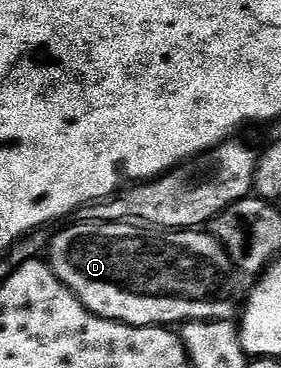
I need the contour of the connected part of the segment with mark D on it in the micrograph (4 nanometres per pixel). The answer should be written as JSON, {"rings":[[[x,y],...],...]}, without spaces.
{"rings":[[[83,222],[72,224],[61,230],[57,236],[51,237],[46,249],[47,263],[51,264],[54,274],[77,296],[88,311],[103,320],[119,320],[122,324],[133,324],[135,328],[150,328],[153,326],[183,326],[189,322],[211,322],[213,320],[235,321],[241,315],[242,305],[246,300],[245,277],[235,262],[228,257],[228,251],[204,230],[145,230],[132,222],[123,224],[102,224],[99,222]]]}

